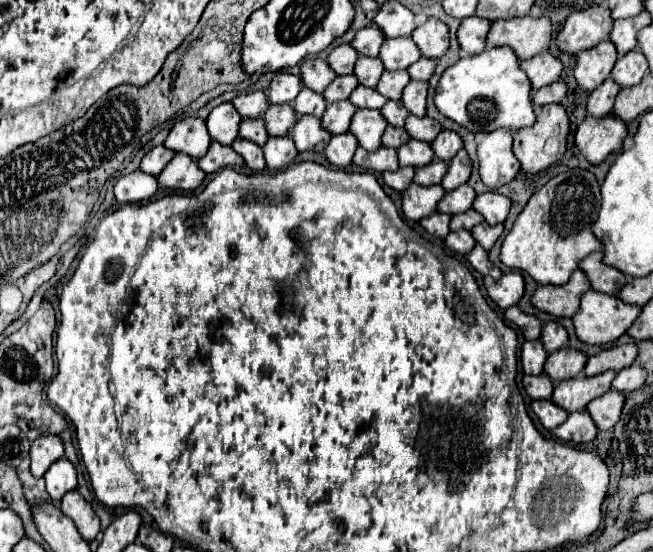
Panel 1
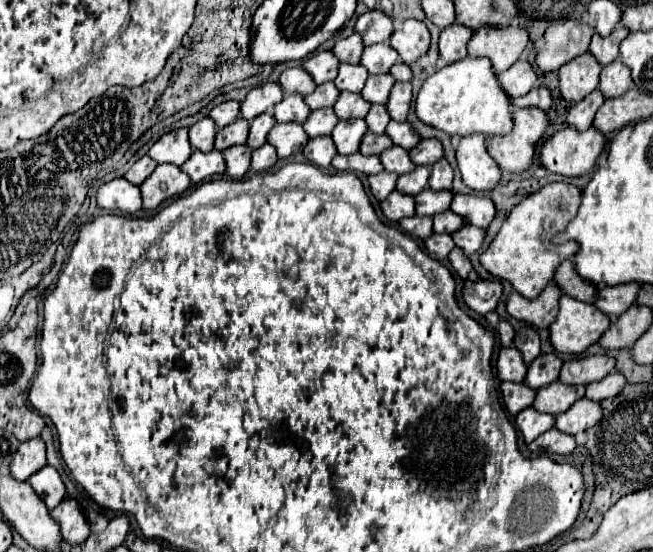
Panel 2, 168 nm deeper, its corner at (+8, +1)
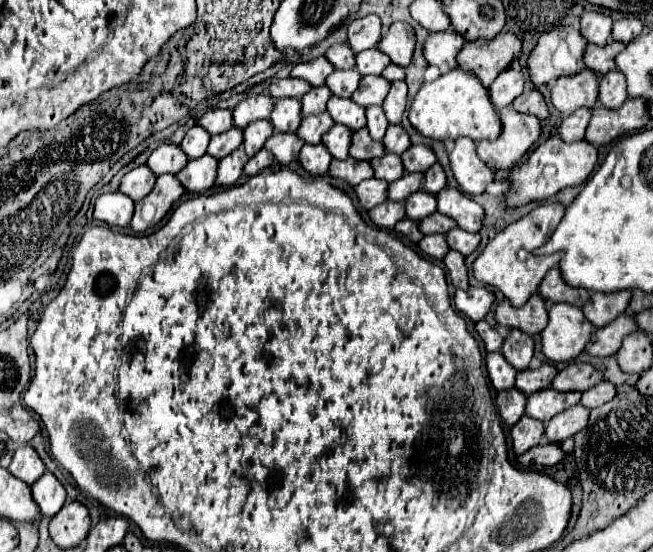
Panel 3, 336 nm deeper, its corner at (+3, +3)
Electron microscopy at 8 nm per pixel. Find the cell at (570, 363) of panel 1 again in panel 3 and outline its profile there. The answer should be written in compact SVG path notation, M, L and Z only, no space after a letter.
M543 363L539 369L527 369L527 371L519 371L517 373L517 381L515 387L527 395L541 391L545 387L551 385L553 377L557 375L557 369L551 363Z

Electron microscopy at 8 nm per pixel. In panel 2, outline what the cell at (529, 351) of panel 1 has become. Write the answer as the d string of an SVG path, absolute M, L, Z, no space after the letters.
M500 347L496 359L496 375L500 381L522 383L526 377L526 363L514 347Z

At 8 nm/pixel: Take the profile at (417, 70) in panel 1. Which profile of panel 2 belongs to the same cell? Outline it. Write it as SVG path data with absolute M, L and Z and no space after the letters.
M394 63L394 67L390 67L390 75L396 79L396 81L410 81L412 79L412 71L408 65L404 63Z

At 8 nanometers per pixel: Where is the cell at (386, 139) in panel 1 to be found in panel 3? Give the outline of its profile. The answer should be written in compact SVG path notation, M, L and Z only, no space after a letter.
M359 129L353 133L351 137L351 157L359 159L359 161L371 161L375 157L383 157L387 153L387 149L381 145L381 141L373 141L371 135L367 133L367 129Z

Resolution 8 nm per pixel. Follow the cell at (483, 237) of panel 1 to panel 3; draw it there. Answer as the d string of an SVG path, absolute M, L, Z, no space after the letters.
M459 227L451 229L445 237L447 237L449 247L459 251L459 253L463 253L463 255L473 253L479 247L479 243L481 243L481 235L479 233L467 233L467 231L459 229Z

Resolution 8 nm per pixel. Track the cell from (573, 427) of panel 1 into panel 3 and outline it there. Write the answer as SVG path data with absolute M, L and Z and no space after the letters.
M539 443L525 451L523 455L517 457L519 463L523 465L555 465L559 463L567 453L561 449L559 443Z

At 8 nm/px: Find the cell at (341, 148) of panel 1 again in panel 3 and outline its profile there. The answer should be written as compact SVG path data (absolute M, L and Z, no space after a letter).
M319 143L319 145L303 145L301 153L299 153L299 161L301 165L311 171L313 175L325 175L329 171L329 163L331 163L331 153L329 149Z

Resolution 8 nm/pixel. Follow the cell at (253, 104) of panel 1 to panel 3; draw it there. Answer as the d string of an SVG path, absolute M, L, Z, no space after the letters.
M211 109L199 119L199 125L203 125L211 135L219 135L233 127L233 117L229 109Z

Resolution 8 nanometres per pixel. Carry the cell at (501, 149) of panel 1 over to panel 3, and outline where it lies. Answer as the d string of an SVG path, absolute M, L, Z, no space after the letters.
M459 137L455 147L449 155L451 171L459 183L459 187L469 193L477 195L483 193L485 187L493 181L493 169L487 167L477 155L477 141L471 137Z

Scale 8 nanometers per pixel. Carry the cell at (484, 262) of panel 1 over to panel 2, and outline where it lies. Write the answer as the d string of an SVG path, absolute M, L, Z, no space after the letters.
M454 247L454 251L450 251L448 261L450 261L450 265L454 267L454 271L456 271L464 281L466 281L466 279L470 279L470 281L478 279L476 271L474 271L472 265L470 265L470 259L468 259L468 257L458 249L458 247Z

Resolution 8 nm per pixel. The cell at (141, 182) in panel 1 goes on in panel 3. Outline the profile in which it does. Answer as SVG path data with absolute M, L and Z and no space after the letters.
M113 191L97 197L93 215L97 221L107 223L109 227L127 227L131 223L133 211L135 211L135 201L121 191Z

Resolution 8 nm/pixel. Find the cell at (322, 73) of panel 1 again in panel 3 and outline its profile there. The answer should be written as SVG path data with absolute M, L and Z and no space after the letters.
M295 77L277 79L269 87L269 93L275 99L281 99L281 97L303 97L303 93L307 93L307 91L311 91L311 85L307 85L307 81L303 81L303 79L295 79Z

